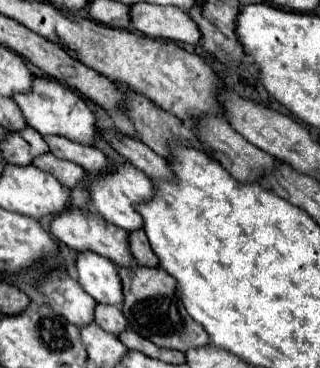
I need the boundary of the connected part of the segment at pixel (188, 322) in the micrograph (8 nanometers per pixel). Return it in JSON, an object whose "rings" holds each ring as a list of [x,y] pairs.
{"rings":[[[142,229],[128,233],[130,253],[138,265],[120,267],[118,275],[122,279],[122,293],[124,293],[124,317],[128,319],[128,327],[140,333],[142,337],[150,339],[158,347],[188,351],[192,347],[208,345],[208,335],[200,323],[196,323],[184,309],[182,301],[176,297],[176,281],[158,267],[158,257],[152,253],[148,237]]]}

